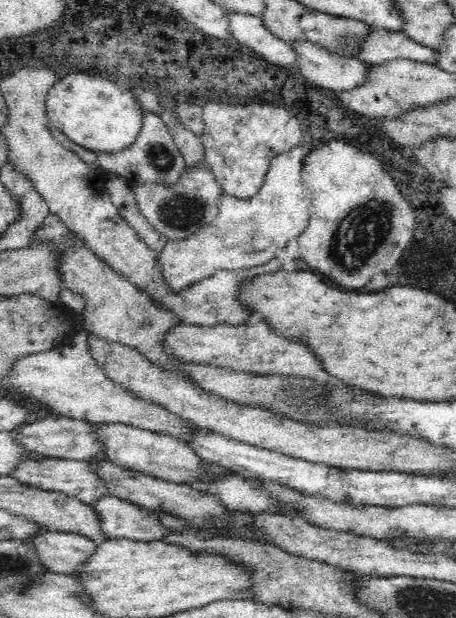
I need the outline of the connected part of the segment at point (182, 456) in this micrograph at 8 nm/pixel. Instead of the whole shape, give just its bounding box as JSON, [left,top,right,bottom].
[98,423,236,484]

